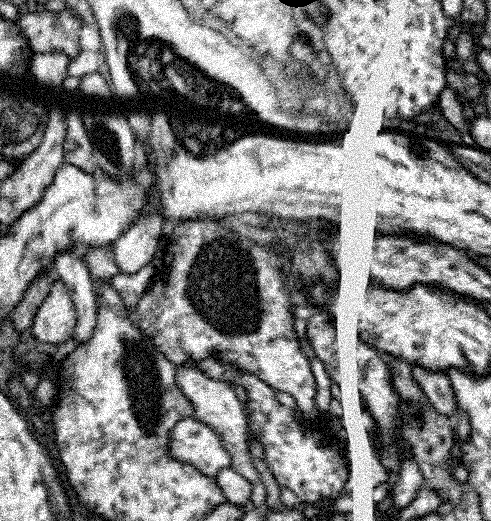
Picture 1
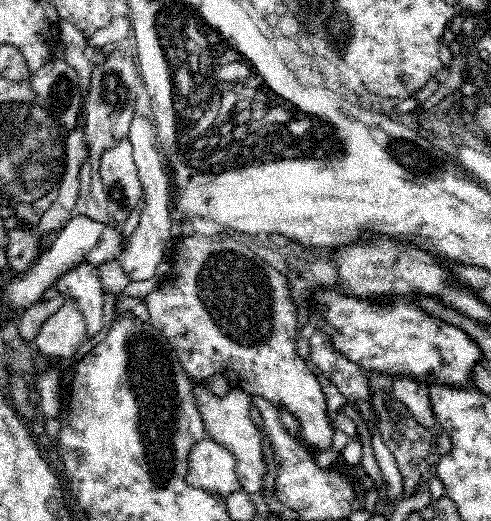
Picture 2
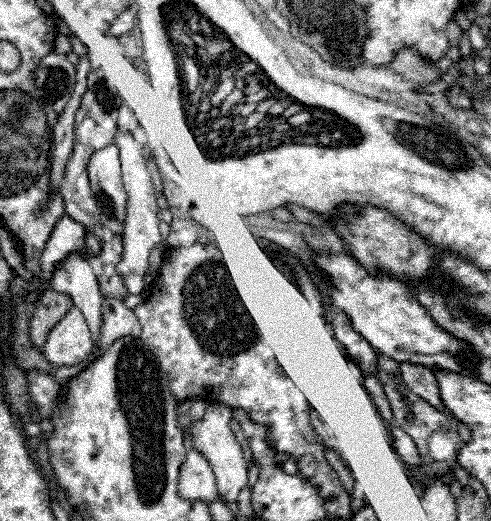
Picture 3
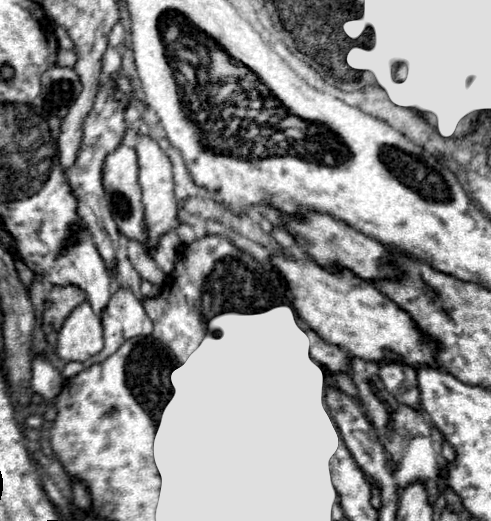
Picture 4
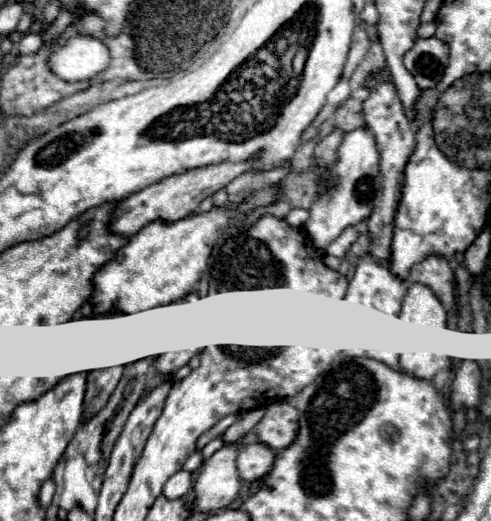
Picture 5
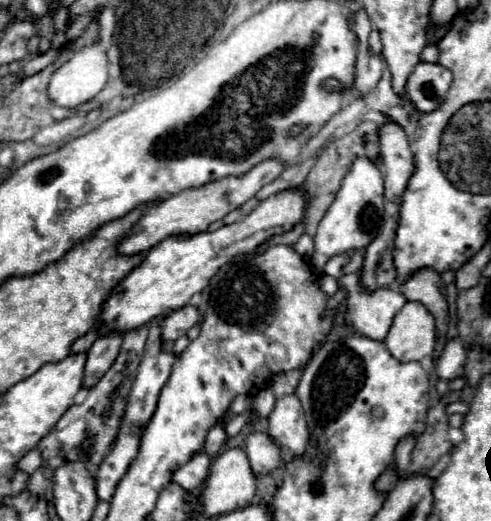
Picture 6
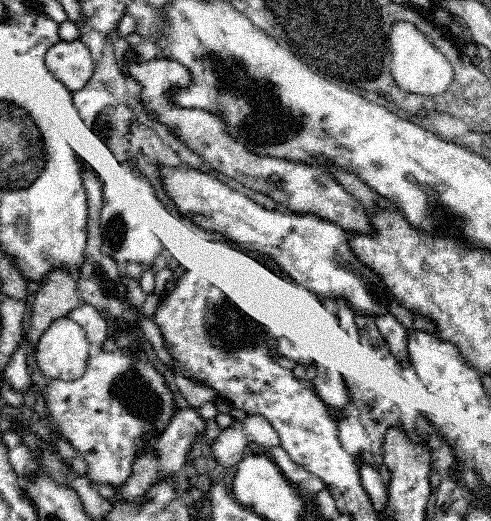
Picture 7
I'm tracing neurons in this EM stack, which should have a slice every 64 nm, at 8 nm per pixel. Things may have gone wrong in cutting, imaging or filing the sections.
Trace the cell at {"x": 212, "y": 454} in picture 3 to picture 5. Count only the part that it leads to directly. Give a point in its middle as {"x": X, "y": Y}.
{"x": 215, "y": 487}

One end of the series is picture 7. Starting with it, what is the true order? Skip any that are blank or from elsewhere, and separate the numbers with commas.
7, 6, 5, 4, 3, 2, 1

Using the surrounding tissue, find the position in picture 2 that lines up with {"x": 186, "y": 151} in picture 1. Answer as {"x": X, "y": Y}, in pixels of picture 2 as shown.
{"x": 191, "y": 174}

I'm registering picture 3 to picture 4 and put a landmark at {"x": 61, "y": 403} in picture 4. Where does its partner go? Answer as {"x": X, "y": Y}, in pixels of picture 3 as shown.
{"x": 55, "y": 408}

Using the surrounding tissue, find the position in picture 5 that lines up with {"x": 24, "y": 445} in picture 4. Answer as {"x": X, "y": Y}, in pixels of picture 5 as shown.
{"x": 476, "y": 473}

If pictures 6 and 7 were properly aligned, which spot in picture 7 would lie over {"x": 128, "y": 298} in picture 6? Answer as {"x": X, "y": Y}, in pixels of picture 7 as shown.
{"x": 374, "y": 290}

